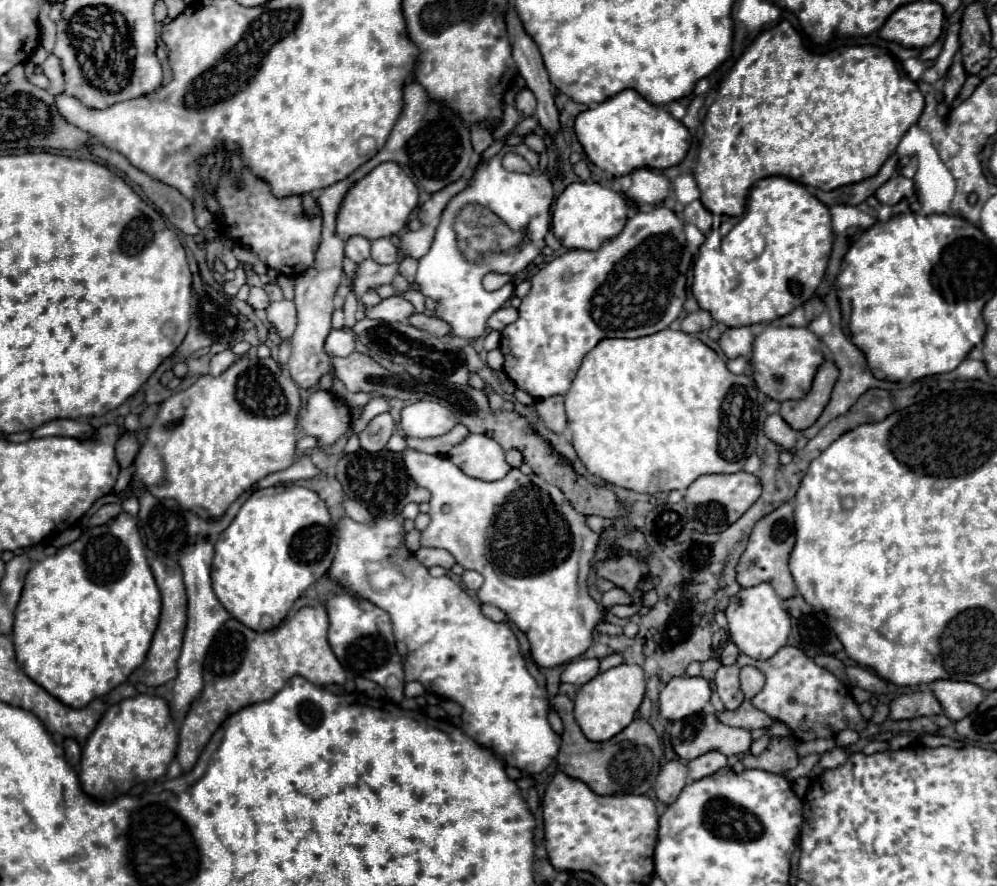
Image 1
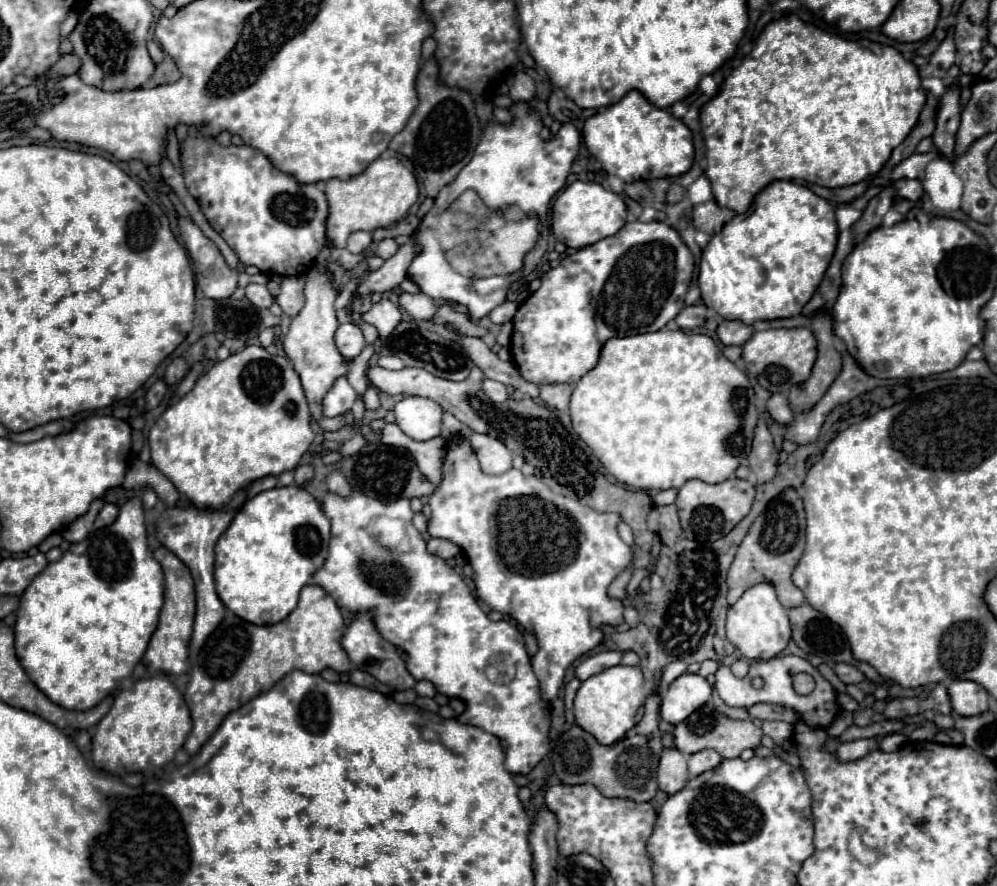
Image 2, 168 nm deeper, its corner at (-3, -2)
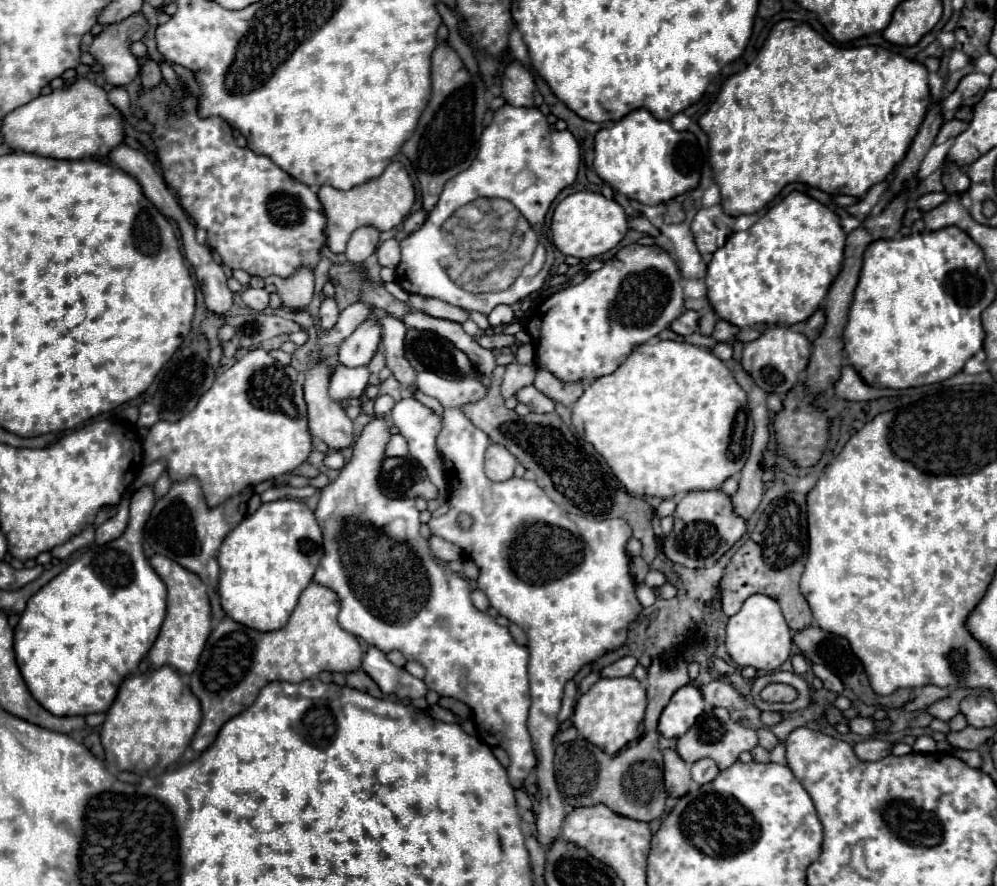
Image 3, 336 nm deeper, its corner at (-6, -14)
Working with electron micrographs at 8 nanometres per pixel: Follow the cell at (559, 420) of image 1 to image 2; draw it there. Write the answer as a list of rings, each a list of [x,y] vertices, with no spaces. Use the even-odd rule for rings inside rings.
[[[552,383],[552,385],[540,385],[540,399],[554,407],[554,409],[568,409],[570,395],[572,395],[570,383]]]

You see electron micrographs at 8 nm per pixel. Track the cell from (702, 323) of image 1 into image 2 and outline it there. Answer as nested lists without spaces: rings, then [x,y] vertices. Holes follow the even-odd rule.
[[[698,303],[698,305],[690,305],[690,307],[684,307],[676,317],[674,317],[676,325],[684,331],[690,331],[690,329],[696,329],[696,327],[702,327],[704,321],[706,321],[706,305]]]

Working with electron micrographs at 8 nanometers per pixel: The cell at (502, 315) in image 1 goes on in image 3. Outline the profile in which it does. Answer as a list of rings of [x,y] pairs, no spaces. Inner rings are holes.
[[[497,305],[491,313],[489,313],[489,323],[491,323],[491,327],[505,327],[505,325],[509,325],[513,319],[515,319],[515,315],[513,315],[513,309],[509,307],[509,305]]]

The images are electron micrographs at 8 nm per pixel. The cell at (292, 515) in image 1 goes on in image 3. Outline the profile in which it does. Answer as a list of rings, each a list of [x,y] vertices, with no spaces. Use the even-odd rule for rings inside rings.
[[[279,499],[263,503],[255,513],[247,515],[227,537],[219,551],[219,585],[217,593],[221,607],[233,621],[253,627],[255,631],[279,631],[289,621],[289,615],[297,607],[301,591],[313,581],[313,573],[323,553],[323,537],[313,511],[299,499]]]

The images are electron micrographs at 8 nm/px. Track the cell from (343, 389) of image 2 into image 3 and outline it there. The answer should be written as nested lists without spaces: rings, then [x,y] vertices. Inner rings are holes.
[[[335,365],[333,375],[331,375],[331,385],[329,385],[329,397],[335,403],[343,403],[349,397],[361,397],[365,387],[367,387],[369,371],[367,367],[355,367],[349,369],[345,365]]]

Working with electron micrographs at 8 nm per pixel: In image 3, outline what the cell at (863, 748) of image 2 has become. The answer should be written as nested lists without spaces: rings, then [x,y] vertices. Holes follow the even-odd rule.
[[[867,739],[867,741],[861,741],[857,743],[853,749],[855,749],[855,755],[861,759],[861,761],[877,761],[877,759],[883,759],[885,755],[891,753],[891,743],[887,741],[879,741],[879,739]]]

